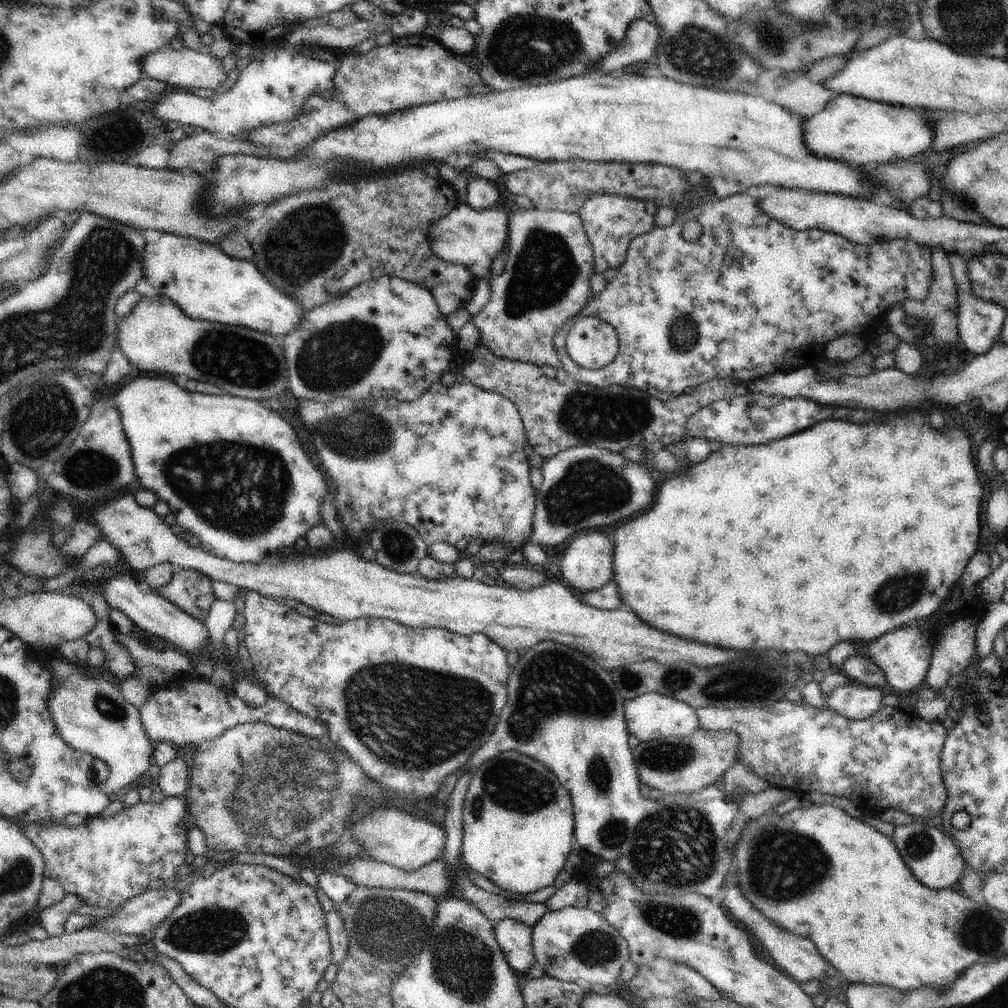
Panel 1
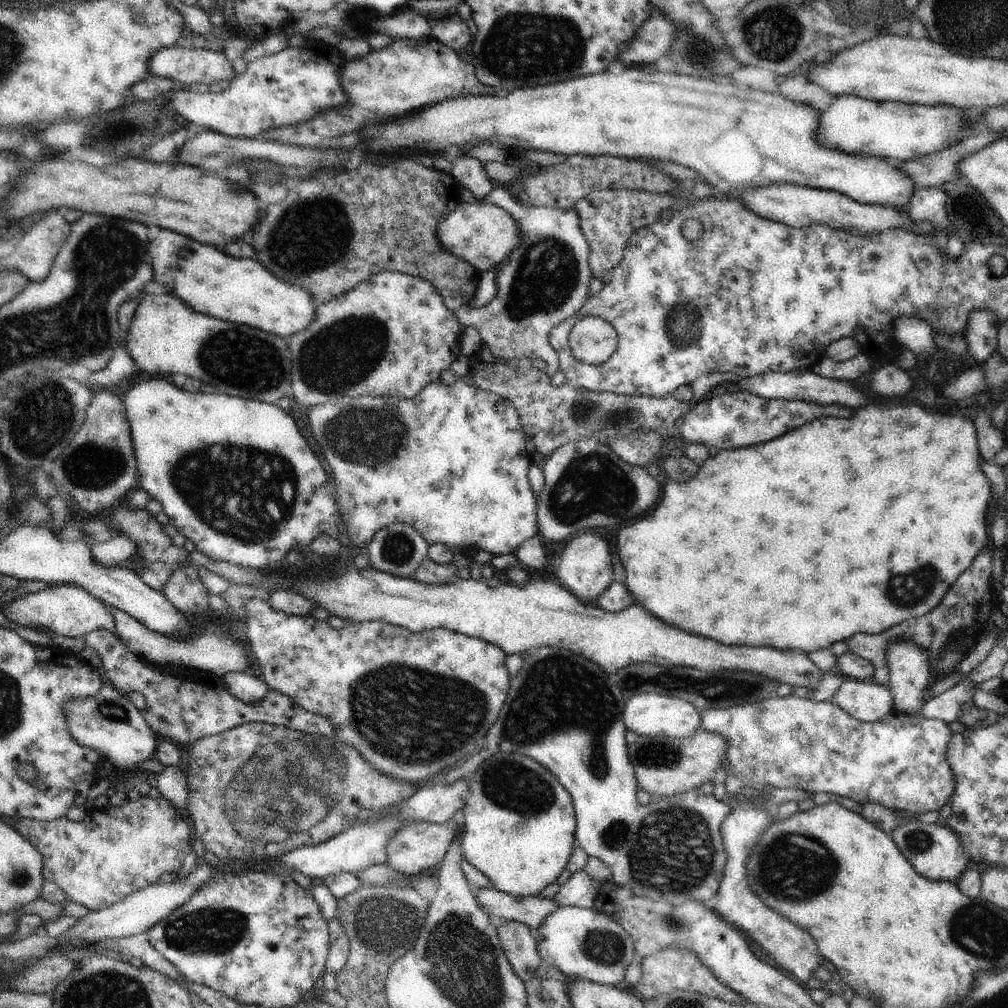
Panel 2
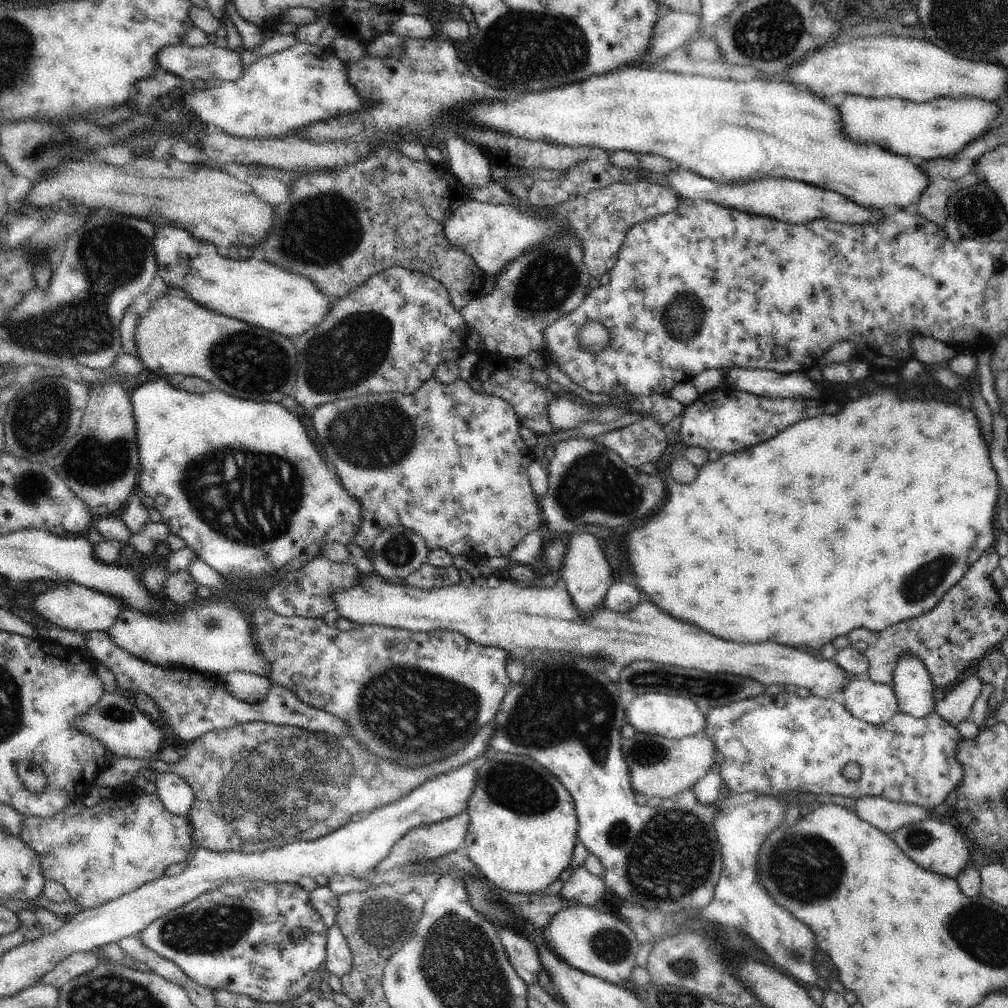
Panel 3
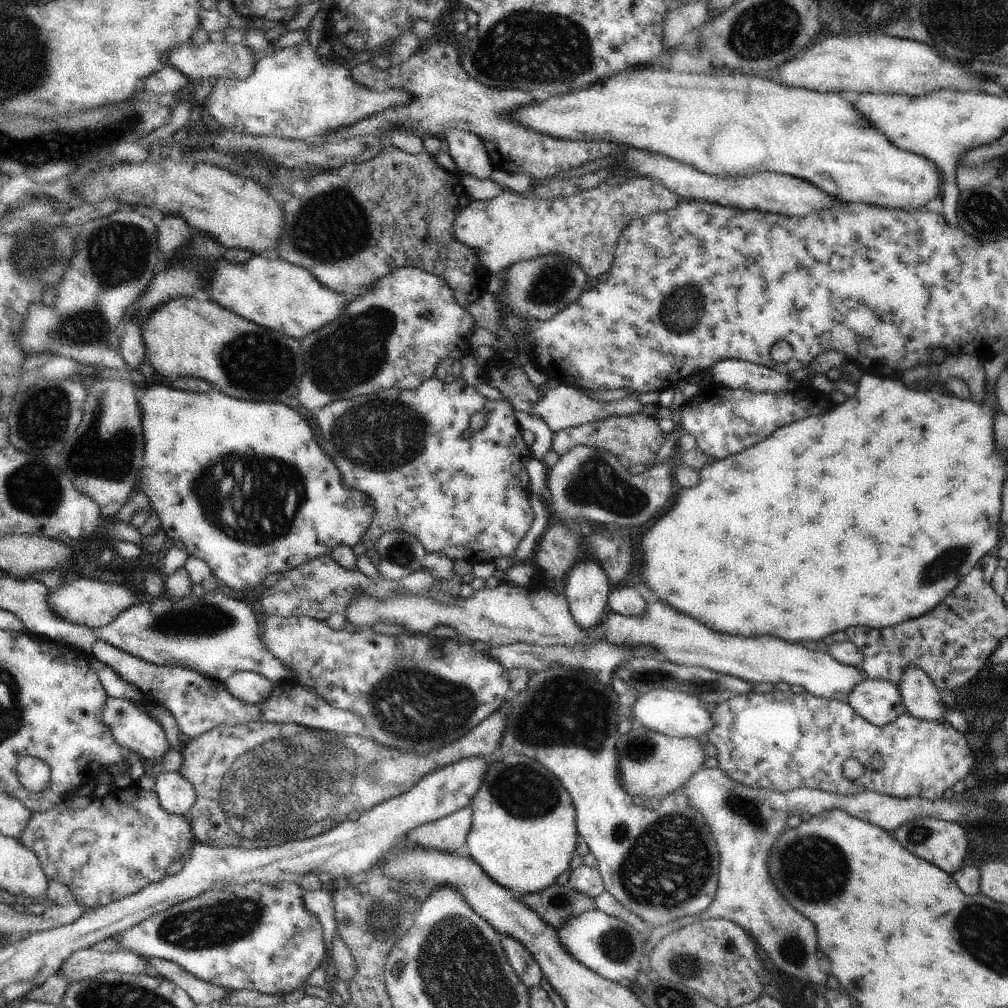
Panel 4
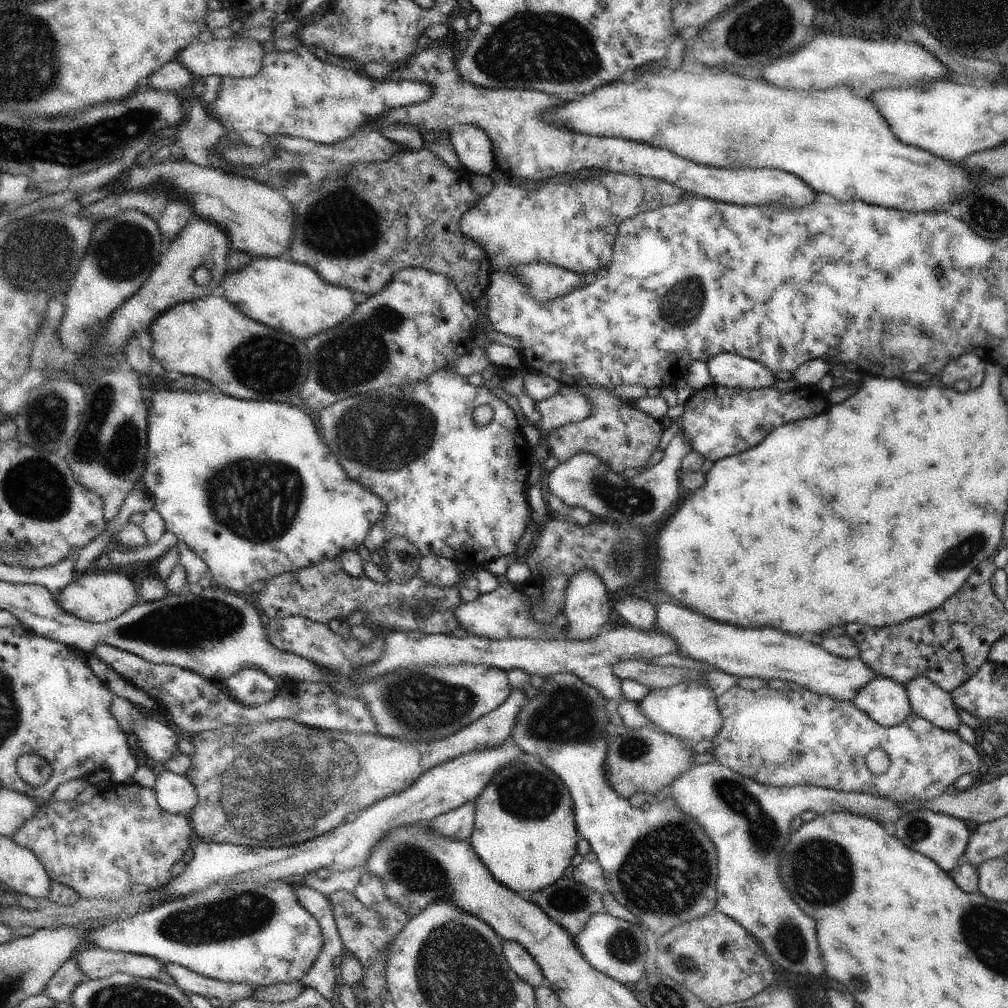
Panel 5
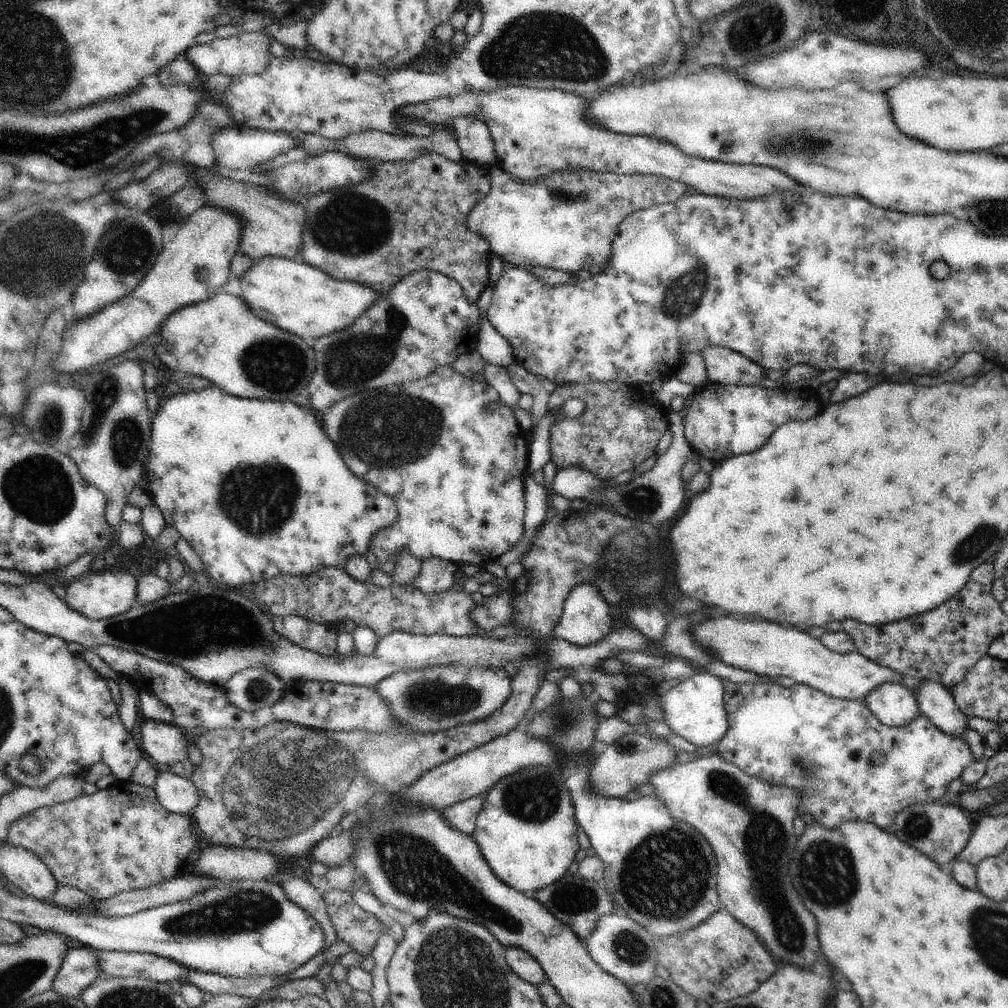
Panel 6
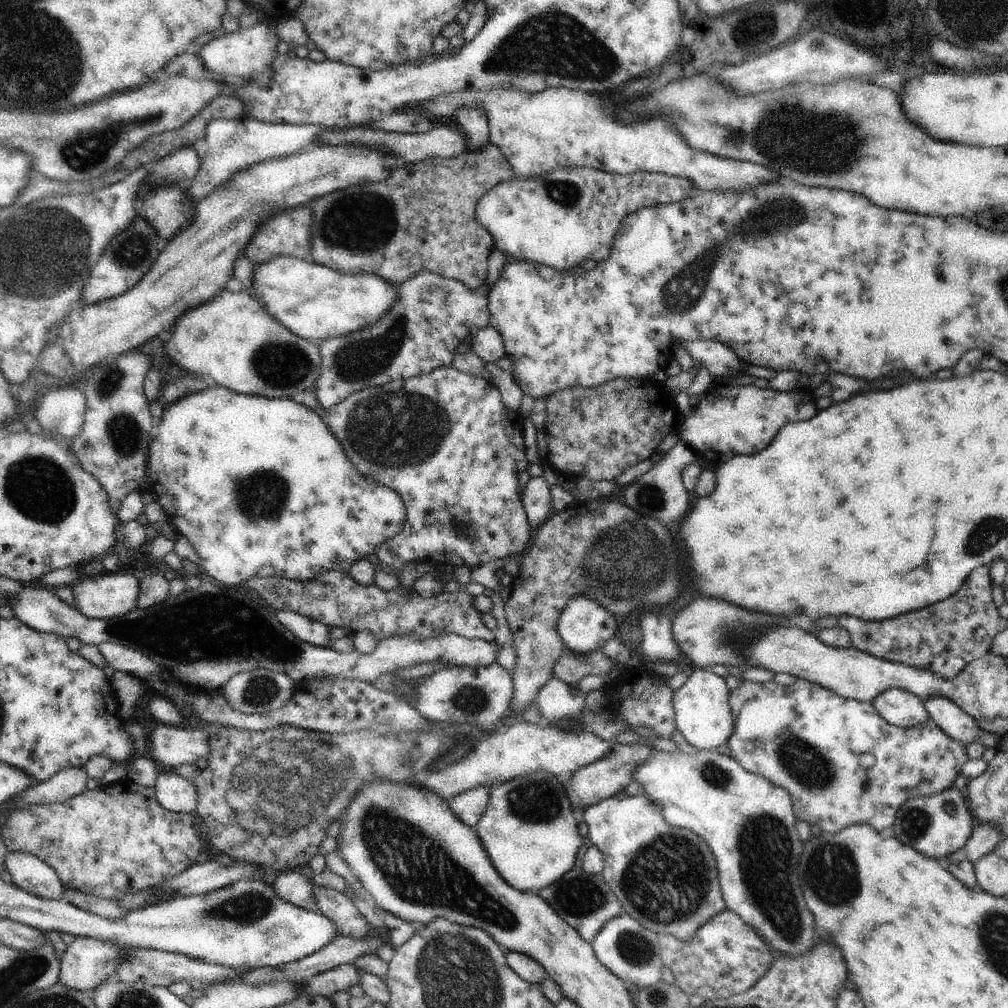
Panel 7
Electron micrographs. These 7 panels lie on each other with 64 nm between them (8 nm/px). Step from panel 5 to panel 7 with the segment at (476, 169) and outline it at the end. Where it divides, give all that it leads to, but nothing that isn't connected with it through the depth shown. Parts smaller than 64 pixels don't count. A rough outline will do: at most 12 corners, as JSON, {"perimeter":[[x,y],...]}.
{"perimeter":[[460,109],[466,152],[490,143],[487,116],[480,109]]}

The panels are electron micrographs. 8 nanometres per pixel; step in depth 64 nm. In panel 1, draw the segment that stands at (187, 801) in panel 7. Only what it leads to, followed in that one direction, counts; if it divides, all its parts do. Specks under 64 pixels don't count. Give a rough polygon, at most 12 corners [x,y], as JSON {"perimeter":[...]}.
{"perimeter":[[182,758],[161,766],[157,789],[166,797],[186,796],[190,769]]}

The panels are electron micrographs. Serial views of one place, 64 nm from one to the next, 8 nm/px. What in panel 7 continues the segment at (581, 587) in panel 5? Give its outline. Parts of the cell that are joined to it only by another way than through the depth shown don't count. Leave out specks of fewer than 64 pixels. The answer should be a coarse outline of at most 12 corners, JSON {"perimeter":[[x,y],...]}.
{"perimeter":[[580,594],[564,608],[566,648],[588,655],[610,642],[615,618]]}

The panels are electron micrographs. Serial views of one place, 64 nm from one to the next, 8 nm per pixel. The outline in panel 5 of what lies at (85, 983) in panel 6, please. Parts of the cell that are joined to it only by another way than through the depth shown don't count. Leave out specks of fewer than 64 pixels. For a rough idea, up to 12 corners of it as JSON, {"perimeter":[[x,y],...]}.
{"perimeter":[[73,953],[52,976],[42,994],[56,1002],[70,1000],[88,976]]}

